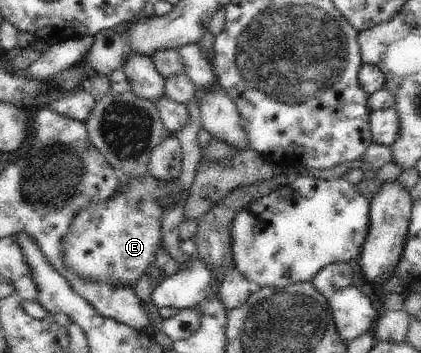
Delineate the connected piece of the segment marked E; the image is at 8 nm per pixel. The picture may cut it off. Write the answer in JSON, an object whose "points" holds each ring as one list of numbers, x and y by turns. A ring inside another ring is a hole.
{"points":[[149,170,143,176,125,178,127,184,111,198,77,211,62,240,62,261,77,277,86,277,93,283,135,288,143,274,149,276,149,265,162,245,161,222,165,212,179,202,183,184,161,180]]}

